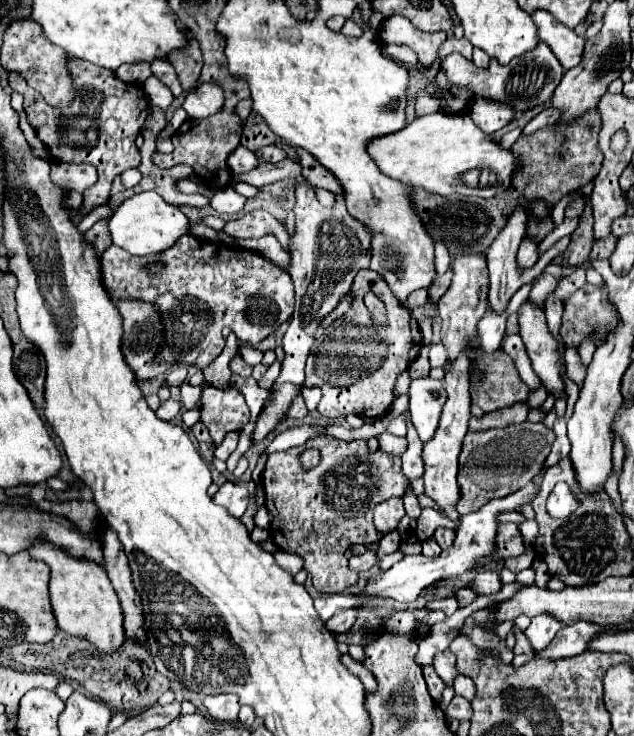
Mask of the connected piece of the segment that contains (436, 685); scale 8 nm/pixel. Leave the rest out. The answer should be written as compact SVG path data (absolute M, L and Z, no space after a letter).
M423 666L423 676L425 676L425 682L427 682L427 688L429 688L429 694L435 702L439 702L441 698L441 692L445 690L445 682L437 676L435 668L433 666Z

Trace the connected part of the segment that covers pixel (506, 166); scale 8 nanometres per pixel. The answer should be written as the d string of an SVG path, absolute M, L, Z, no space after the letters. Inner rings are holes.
M435 112L419 116L399 132L371 138L367 142L367 152L383 174L403 182L409 188L423 188L439 196L449 196L457 192L465 196L491 198L509 188L511 172L515 168L515 156L509 150L503 150L491 138L487 138L467 114L451 116ZM471 168L483 172L479 188L467 188L459 180L459 174Z

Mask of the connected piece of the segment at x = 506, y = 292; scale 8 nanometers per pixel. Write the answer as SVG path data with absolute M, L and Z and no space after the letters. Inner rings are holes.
M519 196L517 200L517 206L515 210L511 212L511 216L507 218L507 224L503 226L503 230L499 232L499 236L493 240L493 244L487 248L487 268L489 268L489 306L501 314L507 306L507 302L511 300L511 296L523 286L523 284L531 284L531 280L534 280L539 276L549 264L536 264L532 269L527 272L519 272L517 270L517 264L515 264L515 254L517 254L517 248L521 244L521 240L525 238L525 232L527 232L527 198L525 196Z

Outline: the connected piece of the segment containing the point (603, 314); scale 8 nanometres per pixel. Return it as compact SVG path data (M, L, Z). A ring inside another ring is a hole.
M585 286L565 302L561 336L567 346L577 346L587 334L607 332L617 324L615 310L607 300L607 288Z

